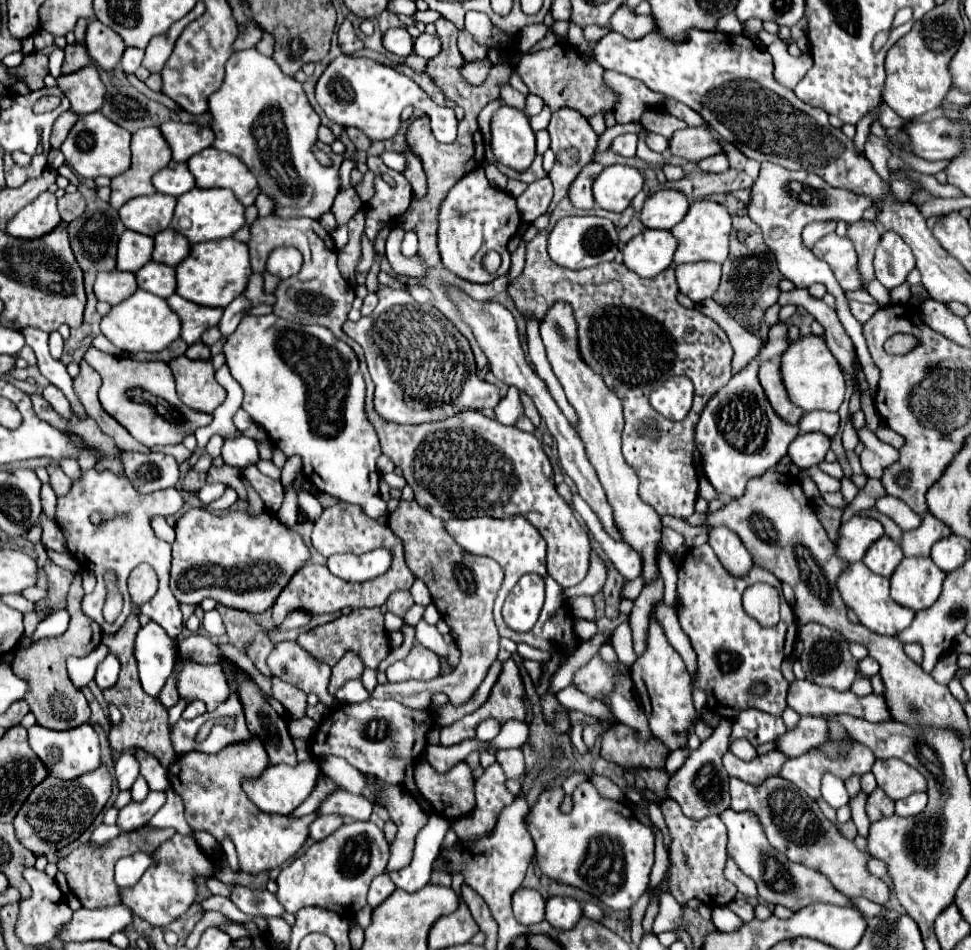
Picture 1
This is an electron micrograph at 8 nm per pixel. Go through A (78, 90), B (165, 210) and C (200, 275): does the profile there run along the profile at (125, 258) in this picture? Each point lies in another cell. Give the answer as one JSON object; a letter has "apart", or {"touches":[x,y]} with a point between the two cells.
{"A":"apart","B":{"touches":[138,232]},"C":"apart"}

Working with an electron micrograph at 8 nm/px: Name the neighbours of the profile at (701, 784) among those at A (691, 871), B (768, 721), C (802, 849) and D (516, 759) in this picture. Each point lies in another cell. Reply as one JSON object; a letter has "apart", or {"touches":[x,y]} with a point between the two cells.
{"A":{"touches":[687,815]},"B":{"touches":[730,732]},"C":{"touches":[729,792]},"D":"apart"}

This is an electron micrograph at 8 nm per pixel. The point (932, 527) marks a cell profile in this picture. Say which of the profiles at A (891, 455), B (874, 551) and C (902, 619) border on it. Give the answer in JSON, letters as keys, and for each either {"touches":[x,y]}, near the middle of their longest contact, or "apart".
{"A":"apart","B":{"touches":[902,549]},"C":"apart"}

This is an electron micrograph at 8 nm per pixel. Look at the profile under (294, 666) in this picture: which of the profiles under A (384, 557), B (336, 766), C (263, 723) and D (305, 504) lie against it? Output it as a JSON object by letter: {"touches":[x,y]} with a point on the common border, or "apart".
{"A":"apart","B":"apart","C":"apart","D":"apart"}

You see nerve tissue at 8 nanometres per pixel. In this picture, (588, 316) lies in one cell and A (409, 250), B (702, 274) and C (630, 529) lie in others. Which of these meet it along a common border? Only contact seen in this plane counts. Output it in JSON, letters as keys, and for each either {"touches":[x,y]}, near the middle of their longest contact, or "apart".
{"A":"apart","B":{"touches":[675,279]},"C":{"touches":[614,393]}}

